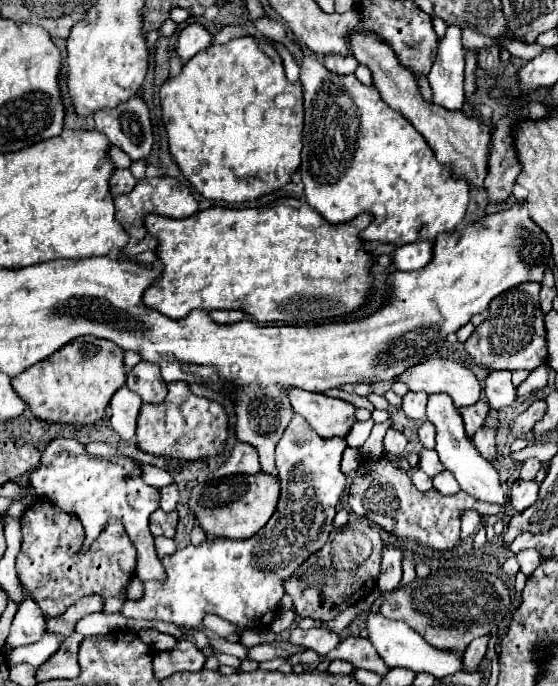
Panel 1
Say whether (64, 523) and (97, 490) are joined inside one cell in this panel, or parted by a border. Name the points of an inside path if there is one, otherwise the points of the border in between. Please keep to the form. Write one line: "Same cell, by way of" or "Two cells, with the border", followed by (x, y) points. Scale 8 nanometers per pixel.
Two cells, with the border (49, 500), (52, 501), (52, 504), (59, 506), (64, 512), (78, 517), (85, 532), (85, 538), (81, 546)

